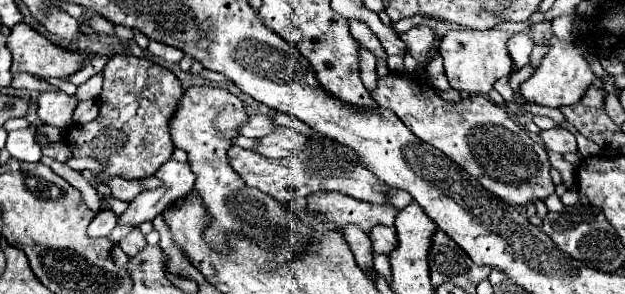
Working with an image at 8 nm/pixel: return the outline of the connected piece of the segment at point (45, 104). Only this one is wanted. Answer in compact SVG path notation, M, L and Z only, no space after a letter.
M60 89L54 91L40 91L38 95L38 117L46 125L54 127L68 127L72 123L72 113L78 105L76 95L68 95Z

